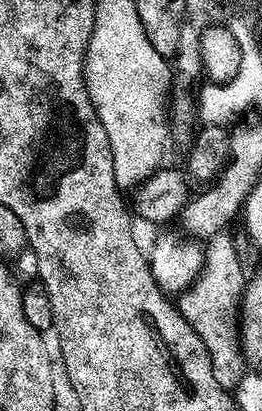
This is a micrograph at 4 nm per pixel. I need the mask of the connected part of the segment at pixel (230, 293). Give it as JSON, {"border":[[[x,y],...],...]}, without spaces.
{"border":[[[223,230],[207,239],[202,268],[193,277],[191,285],[177,297],[176,305],[188,324],[204,340],[216,380],[222,388],[233,392],[238,389],[240,380],[246,373],[238,323],[246,275],[244,276],[236,246],[228,234],[230,233]]]}

